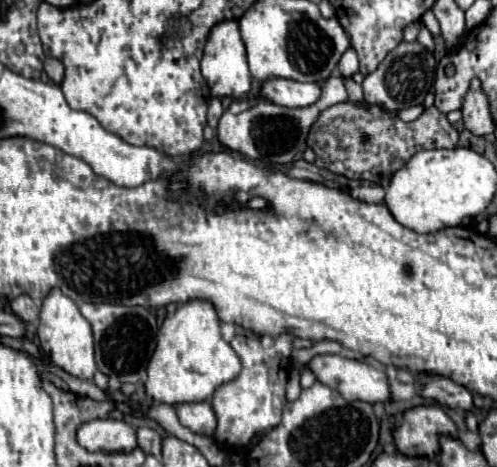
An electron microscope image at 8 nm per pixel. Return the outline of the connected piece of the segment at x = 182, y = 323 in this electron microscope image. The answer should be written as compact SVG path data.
M189 301L175 315L167 317L157 335L157 349L147 365L145 393L153 401L165 405L211 401L217 387L233 381L241 371L241 361L223 341L213 305L205 301Z

